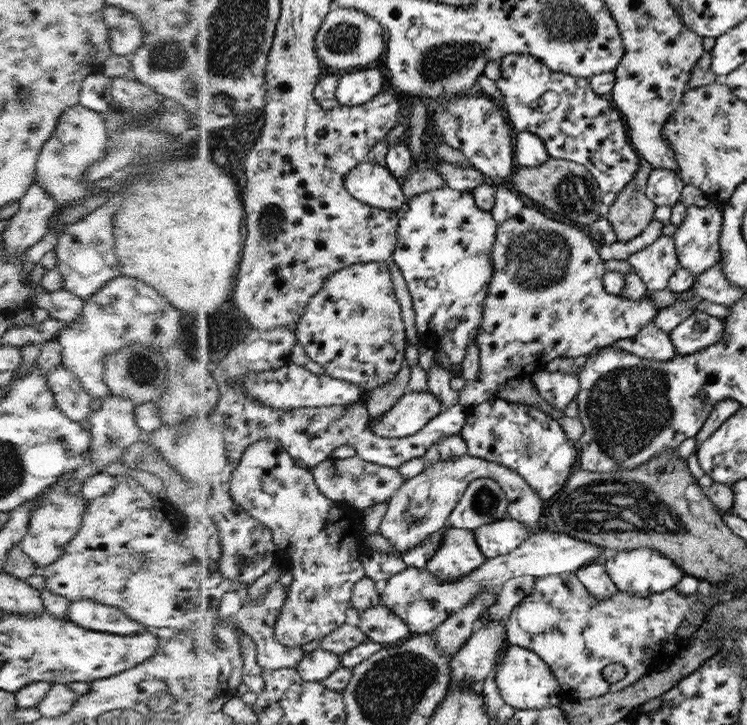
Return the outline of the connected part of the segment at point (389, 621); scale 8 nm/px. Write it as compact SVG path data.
M384 604L376 605L360 613L360 616L360 627L372 641L394 646L414 636L403 618Z

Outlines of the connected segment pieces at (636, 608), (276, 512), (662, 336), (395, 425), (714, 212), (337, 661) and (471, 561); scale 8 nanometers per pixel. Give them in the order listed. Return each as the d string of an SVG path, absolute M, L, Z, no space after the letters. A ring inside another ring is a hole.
M563 572L538 577L533 592L514 608L505 628L510 644L535 652L546 664L549 664L561 684L562 694L565 697L575 700L595 699L633 686L651 672L655 665L664 663L667 658L681 653L684 647L678 629L687 616L693 614L693 606L697 604L699 598L701 594L697 592L685 595L675 588L650 596L638 596L619 590L610 598L599 598L578 580L576 572ZM612 662L623 664L627 673L622 680L608 683L602 675L602 670Z
M278 439L263 440L250 447L250 452L246 452L244 462L240 464L240 468L238 468L236 474L234 474L234 488L232 488L232 492L234 492L234 498L236 498L238 504L242 504L254 518L265 522L270 528L274 529L275 541L280 550L280 567L286 568L296 575L294 584L289 587L287 603L279 616L276 628L277 639L282 644L290 645L291 647L303 647L305 644L310 644L315 640L323 640L327 636L333 634L334 631L338 631L338 628L344 627L344 625L346 625L346 620L348 620L348 610L354 606L353 596L355 588L362 579L367 577L367 568L365 567L363 556L371 549L368 545L368 534L362 525L363 510L352 506L346 501L332 500L329 496L326 496L325 493L322 493L322 489L318 487L317 478L314 476L313 472L302 468L301 465L296 462L293 454L283 445L283 442Z
M654 320L650 321L646 328L635 337L620 340L611 346L639 358L654 360L654 362L668 362L668 360L678 358L673 338L669 336L669 333L657 327Z
M410 391L388 414L371 422L371 429L384 438L414 436L445 410L446 405L435 394Z
M687 206L685 219L672 237L677 244L677 252L683 269L689 270L697 279L699 274L712 267L721 268L721 252L719 245L720 231L723 225L723 213L716 206Z
M320 648L307 653L306 658L297 666L297 669L308 682L318 682L330 678L342 667L342 655Z
M450 527L446 529L444 542L427 568L444 582L456 582L487 560L472 530Z

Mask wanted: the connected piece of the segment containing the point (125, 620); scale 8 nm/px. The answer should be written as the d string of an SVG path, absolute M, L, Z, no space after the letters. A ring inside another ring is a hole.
M88 599L71 602L67 616L70 622L81 628L120 636L148 630L119 608Z

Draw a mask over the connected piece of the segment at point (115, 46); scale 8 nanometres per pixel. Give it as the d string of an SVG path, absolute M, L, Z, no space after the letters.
M105 5L103 17L111 38L112 53L132 56L142 46L145 35L138 17L112 5Z

